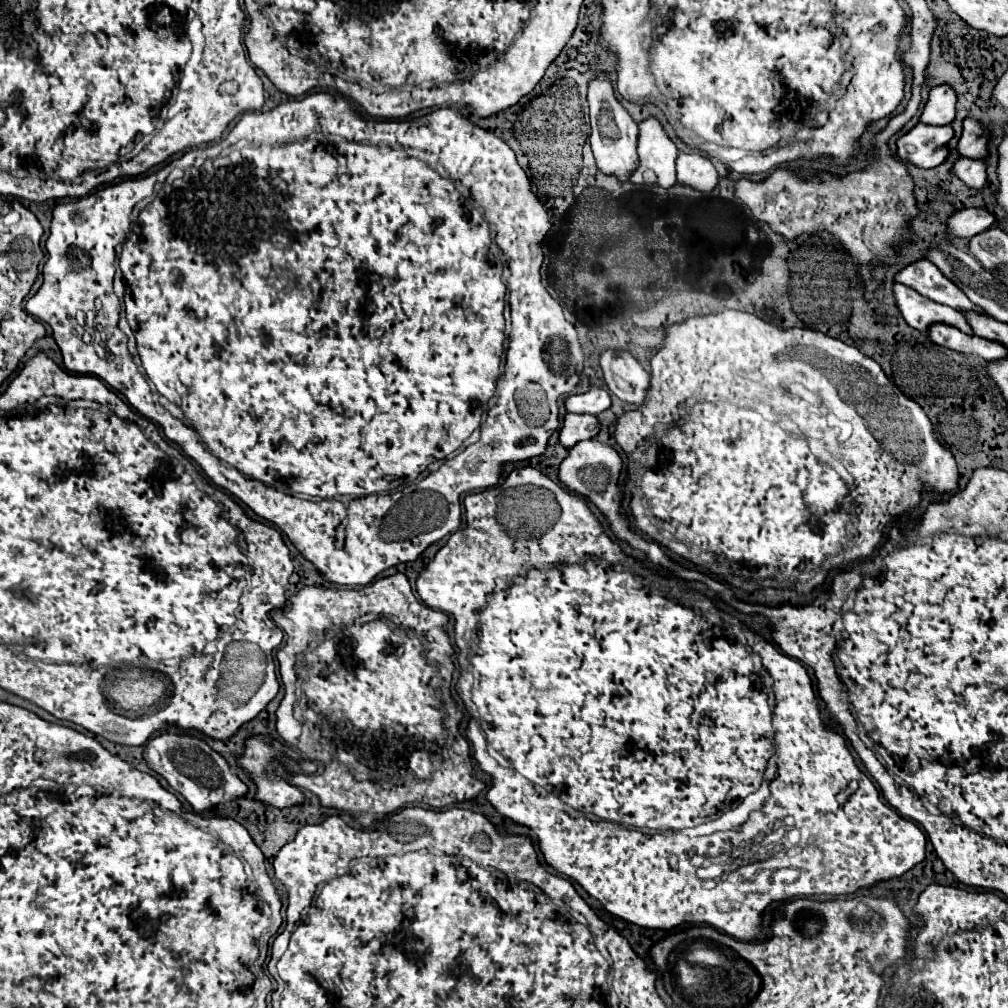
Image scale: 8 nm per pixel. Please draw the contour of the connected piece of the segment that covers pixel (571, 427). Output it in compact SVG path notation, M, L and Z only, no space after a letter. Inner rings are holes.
M566 414L558 440L564 448L572 448L580 440L594 438L598 430L600 430L598 420L592 414Z

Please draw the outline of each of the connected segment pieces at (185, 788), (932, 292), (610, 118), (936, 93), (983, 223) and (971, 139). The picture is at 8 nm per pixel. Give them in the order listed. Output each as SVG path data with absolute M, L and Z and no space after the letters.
M162 732L146 742L144 758L148 766L162 778L166 778L170 788L182 794L198 814L214 810L218 804L240 800L248 794L248 786L230 770L228 762L218 752L214 752L204 740L192 734Z
M916 260L916 262L906 264L900 272L896 272L894 280L914 288L918 294L922 294L934 302L952 306L956 310L982 312L968 298L964 298L964 292L960 292L956 284L952 284L946 276L942 276L942 272L928 260Z
M600 70L588 84L588 104L590 104L590 146L596 158L598 170L604 174L616 174L620 182L624 182L636 170L636 136L638 126L628 114L628 110L618 102L614 86L610 82L610 74Z
M934 86L930 90L928 102L922 110L920 122L932 124L932 126L944 126L950 124L956 116L956 94L950 86Z
M964 208L948 216L948 234L954 238L972 238L994 224L994 216L984 208Z
M964 118L962 122L962 136L958 140L958 154L960 158L984 158L986 156L986 132L982 130L982 126L972 120L972 118Z

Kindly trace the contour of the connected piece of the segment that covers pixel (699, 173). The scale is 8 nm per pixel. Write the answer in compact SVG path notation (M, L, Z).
M680 152L676 160L676 172L678 182L702 192L708 192L718 184L718 172L704 154Z

